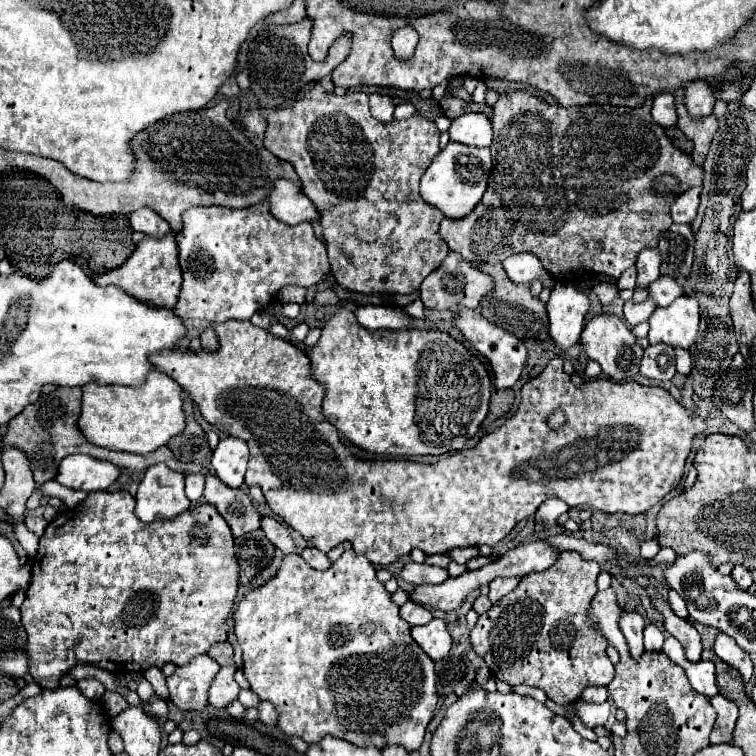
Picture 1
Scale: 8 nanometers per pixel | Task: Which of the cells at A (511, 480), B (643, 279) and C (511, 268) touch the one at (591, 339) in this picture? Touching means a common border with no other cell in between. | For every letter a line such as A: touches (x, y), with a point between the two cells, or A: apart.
A: touches (619, 382)
B: apart
C: apart

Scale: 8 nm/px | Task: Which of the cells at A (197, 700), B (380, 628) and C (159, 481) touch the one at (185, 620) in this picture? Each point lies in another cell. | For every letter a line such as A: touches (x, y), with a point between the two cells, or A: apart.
A: touches (191, 659)
B: touches (234, 610)
C: touches (155, 519)

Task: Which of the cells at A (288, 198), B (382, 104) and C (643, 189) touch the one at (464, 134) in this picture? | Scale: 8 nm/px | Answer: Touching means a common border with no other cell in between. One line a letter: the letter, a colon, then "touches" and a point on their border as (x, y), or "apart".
A: apart
B: apart
C: touches (493, 131)

